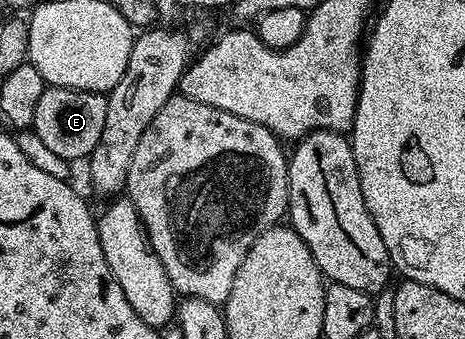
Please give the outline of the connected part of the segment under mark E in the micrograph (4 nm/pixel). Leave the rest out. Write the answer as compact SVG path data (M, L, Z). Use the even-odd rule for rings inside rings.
M50 85L40 95L35 106L31 129L39 135L39 139L43 139L43 144L50 151L55 151L55 155L59 155L59 159L76 163L84 162L89 153L95 151L95 143L99 143L99 135L103 135L105 120L107 120L106 94Z

